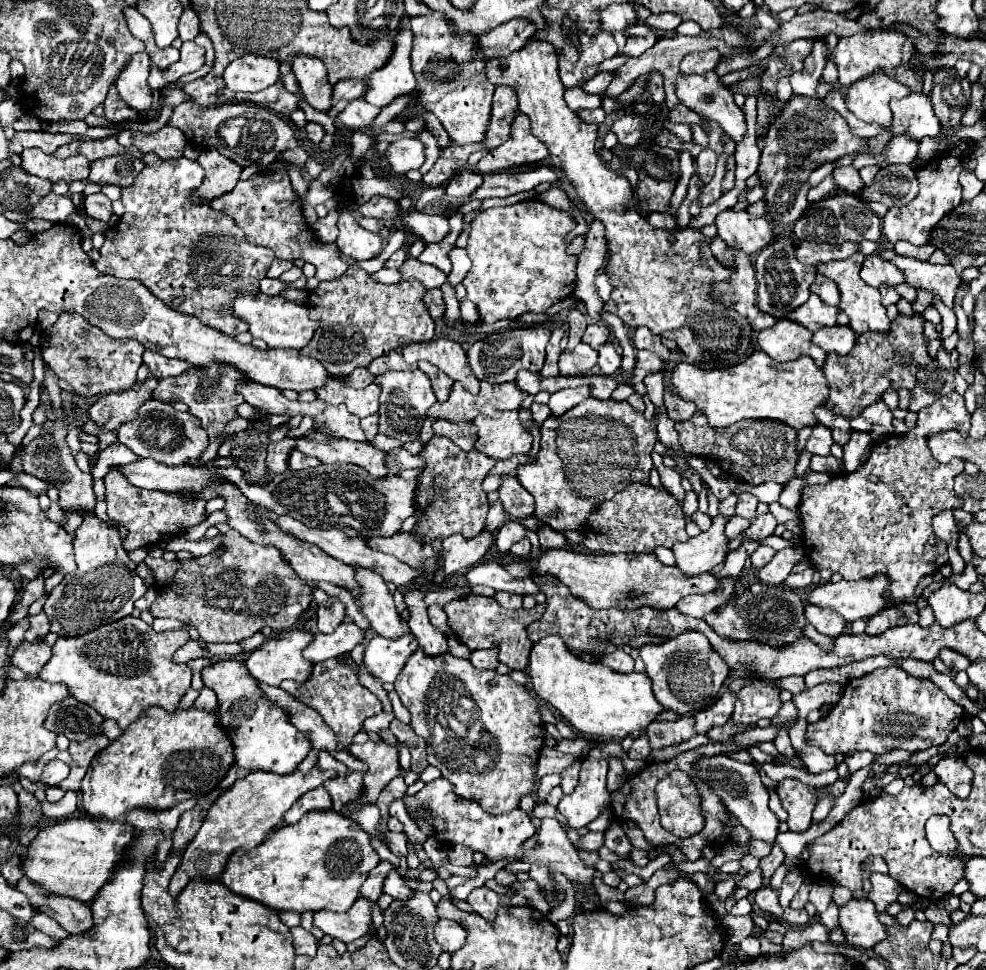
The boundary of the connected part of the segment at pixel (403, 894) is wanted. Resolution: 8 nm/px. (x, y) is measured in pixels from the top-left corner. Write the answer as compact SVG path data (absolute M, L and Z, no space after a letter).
M392 870L384 880L384 892L390 894L392 898L406 900L412 894L412 888L406 884L406 880L400 876L398 870Z

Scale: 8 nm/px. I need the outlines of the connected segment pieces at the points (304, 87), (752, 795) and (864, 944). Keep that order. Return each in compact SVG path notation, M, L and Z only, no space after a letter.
M296 56L296 62L292 62L292 72L296 76L304 100L312 108L328 112L332 108L330 104L332 86L328 84L324 64L320 64L320 60L312 60L310 56Z
M704 756L700 762L696 762L694 770L698 772L700 780L708 784L710 790L726 804L726 810L730 810L740 820L740 824L752 834L752 838L774 844L774 838L778 834L778 818L768 808L768 790L752 764L740 764L730 756Z
M866 898L852 900L852 904L840 908L840 928L850 946L864 950L874 948L888 936L884 924L878 920L874 904Z

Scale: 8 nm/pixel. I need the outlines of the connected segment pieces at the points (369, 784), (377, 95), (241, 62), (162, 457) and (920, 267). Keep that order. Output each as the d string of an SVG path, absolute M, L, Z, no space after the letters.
M368 740L366 744L350 744L348 752L364 762L368 770L364 772L364 804L374 804L382 788L400 774L400 764L398 764L398 746L390 746L386 742L372 742Z
M404 14L400 18L400 24L404 24L404 28L396 34L394 50L388 62L380 70L364 76L364 82L368 82L364 100L368 100L378 108L388 106L396 96L408 94L416 88L416 80L410 68L410 52L412 52L410 16Z
M244 54L224 70L224 82L234 92L258 92L274 84L280 76L278 60L258 54Z
M154 398L140 406L138 416L132 420L132 424L124 424L124 428L118 430L118 440L140 458L154 458L166 466L180 466L190 460L200 460L208 448L208 434L196 416L190 412L178 412L168 402Z
M892 250L880 252L886 260L892 260L904 272L904 278L914 288L926 288L942 298L948 308L954 307L954 294L960 284L960 276L956 274L952 264L932 264L928 260L916 258L902 258Z

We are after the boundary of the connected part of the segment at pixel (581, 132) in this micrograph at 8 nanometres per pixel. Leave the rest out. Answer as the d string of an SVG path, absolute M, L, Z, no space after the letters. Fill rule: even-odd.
M530 38L524 44L524 48L508 54L506 58L488 60L486 78L494 86L506 84L516 90L520 112L524 112L532 120L532 134L538 140L542 140L550 150L548 162L554 168L560 168L566 172L580 200L586 204L592 216L606 226L606 240L608 240L608 252L610 252L610 262L606 266L606 272L610 280L614 280L614 292L612 292L610 302L604 304L604 310L618 314L626 326L632 326L632 328L648 326L654 334L676 340L680 350L688 356L690 362L722 368L722 366L738 364L740 360L748 358L754 352L754 330L748 328L748 322L742 316L736 316L734 312L726 312L724 306L708 302L710 284L716 280L728 280L728 270L714 258L700 230L692 230L692 228L682 228L674 232L654 230L650 224L646 224L646 218L640 216L640 212L634 206L628 206L632 204L632 198L634 198L634 190L628 178L610 170L608 164L602 164L596 156L598 126L586 124L580 118L576 118L576 114L564 102L564 86L558 76L558 54L554 46L546 40Z

